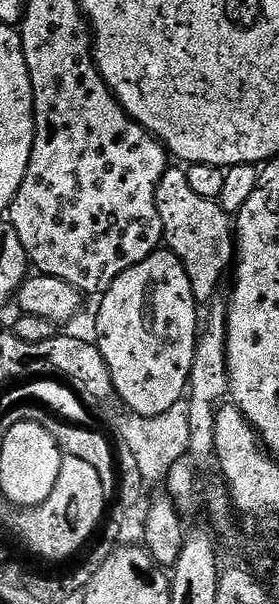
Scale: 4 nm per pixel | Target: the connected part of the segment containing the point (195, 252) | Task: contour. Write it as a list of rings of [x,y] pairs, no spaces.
[[[170,166],[163,173],[155,189],[155,205],[159,209],[159,221],[165,230],[164,246],[175,257],[179,257],[183,269],[187,269],[191,293],[197,298],[198,304],[205,305],[210,302],[209,294],[220,281],[221,274],[225,270],[228,272],[234,262],[235,231],[231,226],[230,212],[224,211],[218,200],[199,197],[199,193],[191,189],[185,171],[180,166],[177,167]]]

